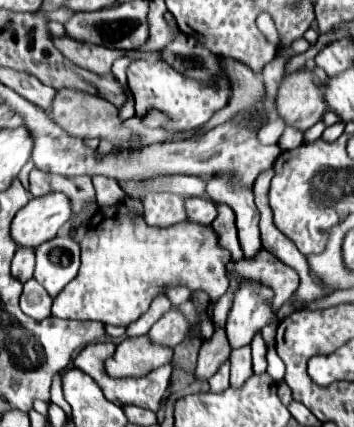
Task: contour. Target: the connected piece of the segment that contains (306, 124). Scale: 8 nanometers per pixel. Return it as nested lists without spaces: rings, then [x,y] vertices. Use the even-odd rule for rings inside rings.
[[[299,70],[289,74],[277,94],[277,114],[285,118],[289,126],[305,132],[323,120],[329,110],[323,84],[311,70]]]

